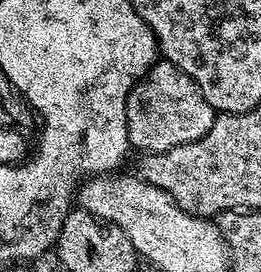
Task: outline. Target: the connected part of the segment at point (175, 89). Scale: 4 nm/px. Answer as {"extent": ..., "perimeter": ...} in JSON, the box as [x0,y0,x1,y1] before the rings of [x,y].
{"extent":[127,61,215,155],"perimeter":[[[158,61],[143,78],[137,80],[127,97],[127,133],[138,152],[154,155],[175,145],[199,141],[211,129],[215,112],[191,77],[175,65]]]}

